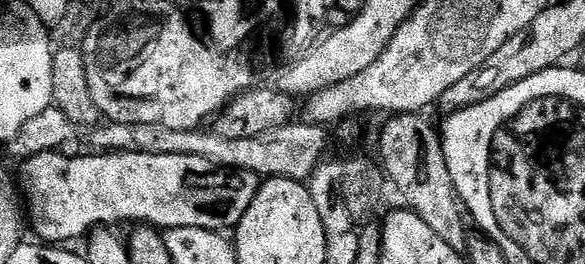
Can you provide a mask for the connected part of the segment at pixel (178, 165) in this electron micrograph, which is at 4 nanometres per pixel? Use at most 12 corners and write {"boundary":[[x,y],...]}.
{"boundary":[[34,154],[48,246],[136,220],[235,229],[261,177],[186,154]]}

